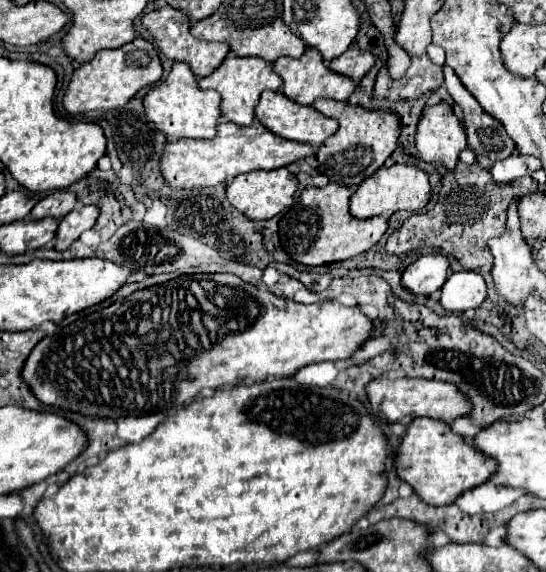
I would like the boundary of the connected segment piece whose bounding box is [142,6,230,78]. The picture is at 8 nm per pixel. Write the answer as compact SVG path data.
M164 6L160 10L148 12L142 16L142 26L152 34L156 50L160 54L164 54L166 58L170 58L172 62L186 62L192 70L192 74L196 78L200 76L208 76L212 74L212 70L226 58L226 54L230 52L226 44L222 42L204 42L204 40L196 40L190 34L190 20L186 14L182 14L180 10L172 8L172 6Z

